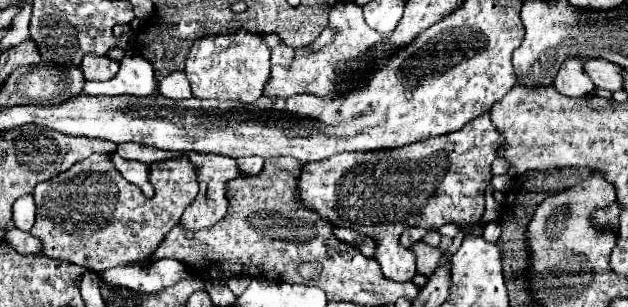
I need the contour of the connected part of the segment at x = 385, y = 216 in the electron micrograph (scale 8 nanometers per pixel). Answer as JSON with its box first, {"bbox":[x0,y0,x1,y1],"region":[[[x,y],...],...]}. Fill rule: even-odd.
{"bbox":[299,114,503,282],"region":[[[489,114],[485,116],[477,116],[475,120],[471,120],[463,130],[457,130],[457,132],[451,132],[451,134],[443,134],[443,136],[435,136],[435,138],[427,138],[427,140],[419,140],[415,144],[409,144],[409,146],[401,146],[401,148],[393,148],[393,150],[383,150],[383,152],[363,152],[363,154],[335,154],[327,160],[321,160],[321,162],[315,162],[315,164],[305,164],[303,172],[301,172],[301,178],[299,178],[299,194],[303,198],[303,204],[307,204],[309,208],[317,210],[319,216],[323,216],[325,220],[329,220],[333,226],[345,226],[345,228],[351,228],[355,232],[363,232],[367,236],[373,236],[375,238],[375,244],[377,244],[377,254],[375,254],[375,260],[379,262],[383,274],[395,282],[407,282],[411,280],[415,274],[417,274],[415,255],[411,250],[405,248],[399,244],[399,234],[409,228],[409,226],[419,226],[419,228],[441,228],[443,224],[457,224],[459,230],[463,234],[475,234],[475,236],[481,236],[483,234],[483,228],[485,228],[485,222],[481,220],[483,218],[483,208],[485,208],[485,200],[483,200],[483,194],[485,194],[485,186],[489,184],[489,180],[493,178],[491,174],[491,162],[495,160],[495,152],[499,150],[499,144],[503,142],[503,136],[499,136],[499,132],[495,132],[495,126],[491,124],[489,120]]]}

